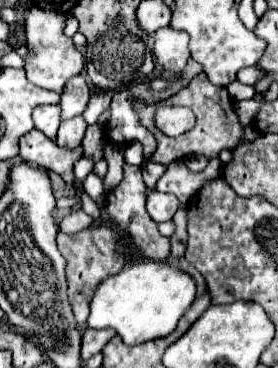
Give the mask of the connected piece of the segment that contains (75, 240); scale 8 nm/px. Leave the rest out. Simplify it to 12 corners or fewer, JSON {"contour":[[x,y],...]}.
{"contour":[[117,230],[59,232],[79,328],[103,280],[127,262]]}

